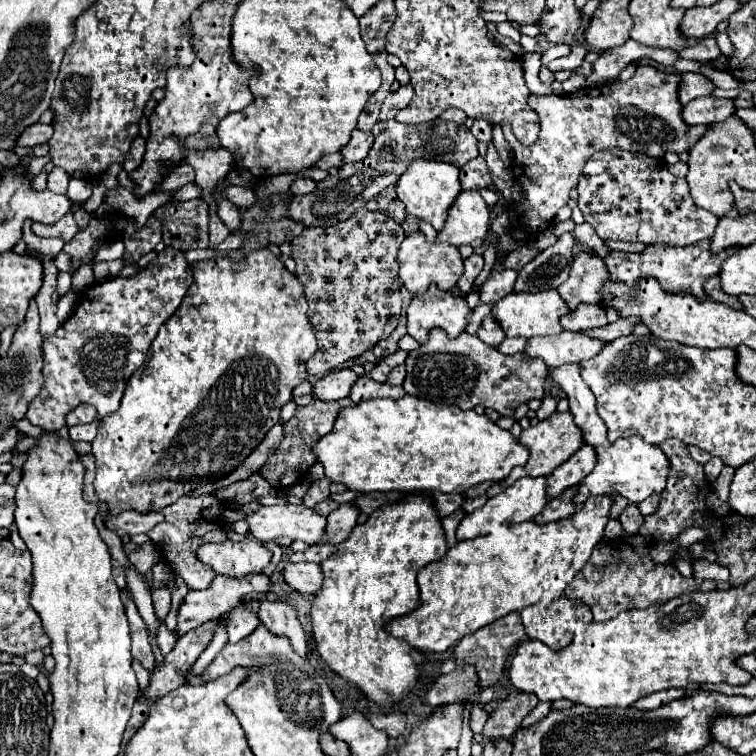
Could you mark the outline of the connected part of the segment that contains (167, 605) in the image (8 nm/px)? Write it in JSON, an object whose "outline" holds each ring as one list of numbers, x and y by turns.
{"outline":[[163,586,162,589,156,589,152,593,152,599,154,599,154,609,156,609,156,617,160,621,164,621,166,613,170,611,171,608,171,593,169,589,166,589,166,586]]}

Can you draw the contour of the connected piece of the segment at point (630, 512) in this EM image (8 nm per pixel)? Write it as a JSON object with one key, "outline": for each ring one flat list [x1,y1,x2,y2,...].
{"outline":[[630,503,630,505,624,509,624,513,620,515,620,523,622,523,622,527,624,527,626,533,638,533,640,525,644,523,644,517,640,515,638,507,636,507,634,503]]}

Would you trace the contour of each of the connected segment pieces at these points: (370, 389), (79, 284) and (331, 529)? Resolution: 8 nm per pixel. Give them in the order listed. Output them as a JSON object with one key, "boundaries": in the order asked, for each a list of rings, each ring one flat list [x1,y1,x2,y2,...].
{"boundaries":[[[368,375,358,377,356,385,350,391,350,399,354,403,366,401,366,399,376,399,376,397,388,397,388,399,400,399,404,397,404,389,402,387,390,387,386,383,376,383,374,379,370,379]],[[92,263,84,264,72,275,72,288,74,290,84,290,89,285,95,283,93,275]],[[344,503,336,511,332,511,328,515,328,525,326,525,324,541,320,541,320,543,338,545,338,543,346,541,348,535,352,533,352,529,354,529,354,525,356,525,358,513,360,511,352,503]]]}

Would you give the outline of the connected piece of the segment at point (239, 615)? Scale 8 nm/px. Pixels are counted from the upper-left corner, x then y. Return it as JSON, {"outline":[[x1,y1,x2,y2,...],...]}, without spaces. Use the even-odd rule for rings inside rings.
{"outline":[[240,605,230,613,232,617,228,617,228,627,226,627,230,643,238,643,260,625,260,619,254,613,248,613,248,609,240,609]]}

